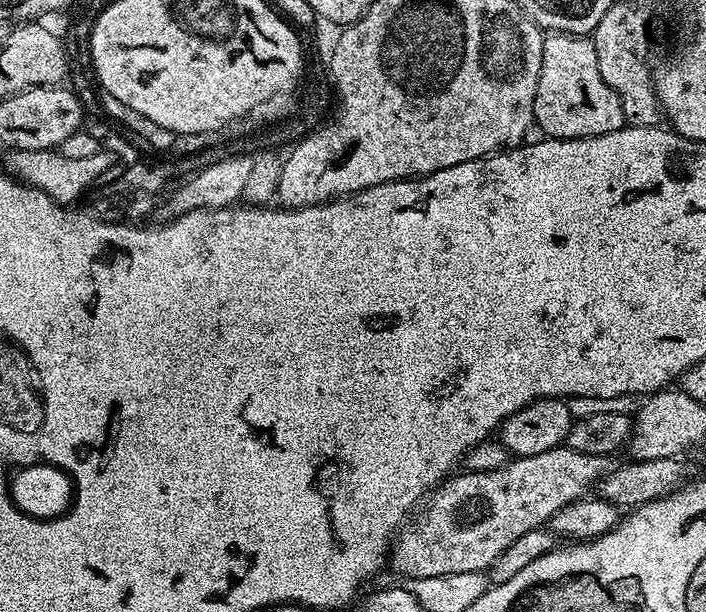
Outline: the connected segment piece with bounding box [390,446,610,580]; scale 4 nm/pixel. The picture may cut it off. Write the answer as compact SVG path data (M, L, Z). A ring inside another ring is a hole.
M561 446L554 450L546 450L546 454L509 459L508 463L503 464L498 470L489 472L464 470L459 474L453 474L423 501L422 510L417 511L401 527L390 549L390 568L392 564L393 570L401 572L404 578L417 580L472 569L480 570L485 565L491 566L504 553L506 546L511 546L517 538L522 538L522 534L527 534L529 530L535 528L545 527L552 516L558 514L558 510L562 510L562 506L575 500L585 499L591 493L588 491L591 488L593 491L599 485L601 476L605 475L609 468L609 457L591 456Z

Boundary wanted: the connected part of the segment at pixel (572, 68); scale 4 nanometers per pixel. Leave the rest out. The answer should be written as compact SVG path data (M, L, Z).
M554 32L544 37L542 46L542 70L538 74L538 90L534 94L534 121L545 130L548 138L573 140L610 134L625 127L626 117L622 102L602 78L598 70L598 54L594 54L594 42L588 36L571 36L569 32Z

